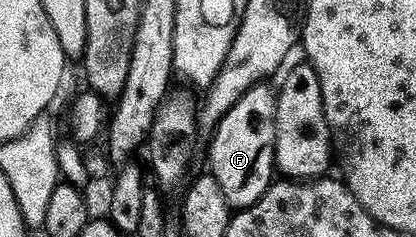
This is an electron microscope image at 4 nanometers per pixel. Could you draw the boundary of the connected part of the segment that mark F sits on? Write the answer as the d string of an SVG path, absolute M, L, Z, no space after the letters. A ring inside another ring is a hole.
M260 82L249 90L245 90L245 94L239 101L219 120L213 132L215 138L211 142L211 153L207 156L208 162L211 163L209 174L221 186L221 192L225 194L227 203L235 210L248 208L258 202L277 176L275 166L275 139L277 138L275 99L277 92L269 85L270 83Z

